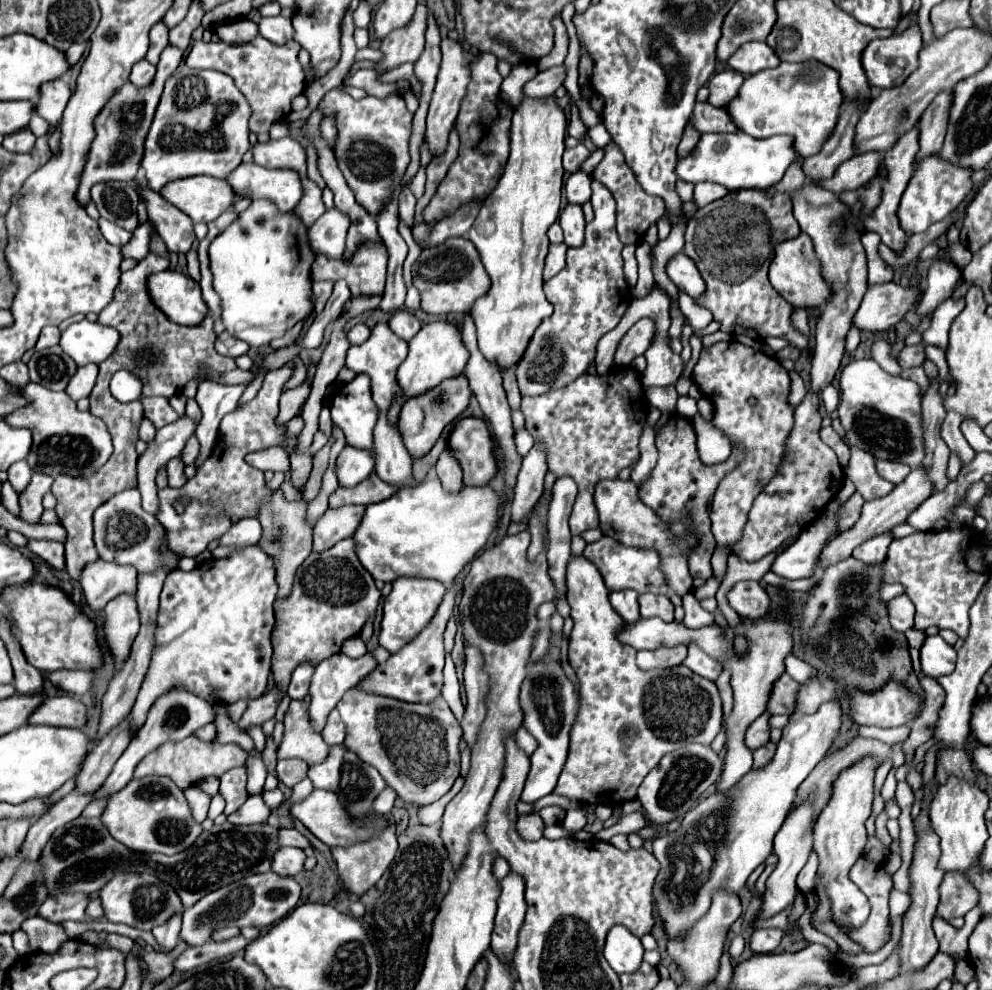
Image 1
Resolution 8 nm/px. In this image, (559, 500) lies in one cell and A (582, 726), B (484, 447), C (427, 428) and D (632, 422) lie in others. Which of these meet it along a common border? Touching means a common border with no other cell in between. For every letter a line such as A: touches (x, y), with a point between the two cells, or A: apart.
A: touches (565, 573)
B: apart
C: apart
D: touches (573, 502)

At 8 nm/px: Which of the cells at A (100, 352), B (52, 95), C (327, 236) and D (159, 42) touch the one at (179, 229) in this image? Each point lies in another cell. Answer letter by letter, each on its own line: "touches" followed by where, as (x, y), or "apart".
A: apart
B: apart
C: apart
D: apart

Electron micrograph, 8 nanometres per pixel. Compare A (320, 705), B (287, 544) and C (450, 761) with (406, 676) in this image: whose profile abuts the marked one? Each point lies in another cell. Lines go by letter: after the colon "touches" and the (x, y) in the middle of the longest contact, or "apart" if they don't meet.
A: touches (366, 674)
B: apart
C: touches (395, 698)

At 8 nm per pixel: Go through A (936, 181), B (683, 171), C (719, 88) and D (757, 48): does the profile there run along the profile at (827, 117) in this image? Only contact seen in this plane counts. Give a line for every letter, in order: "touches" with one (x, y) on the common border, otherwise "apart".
A: apart
B: touches (774, 135)
C: touches (737, 93)
D: touches (763, 69)

